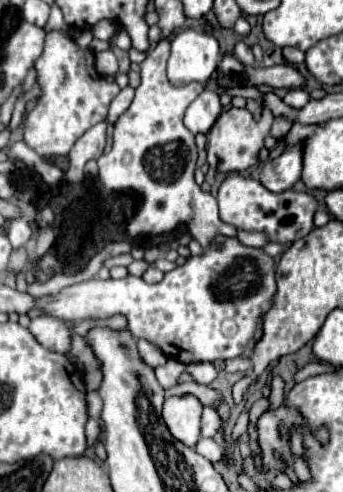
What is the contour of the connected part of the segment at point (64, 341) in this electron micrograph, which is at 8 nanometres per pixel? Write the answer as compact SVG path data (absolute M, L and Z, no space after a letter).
M36 317L30 321L28 331L42 347L54 353L68 353L70 349L70 329L60 319Z

